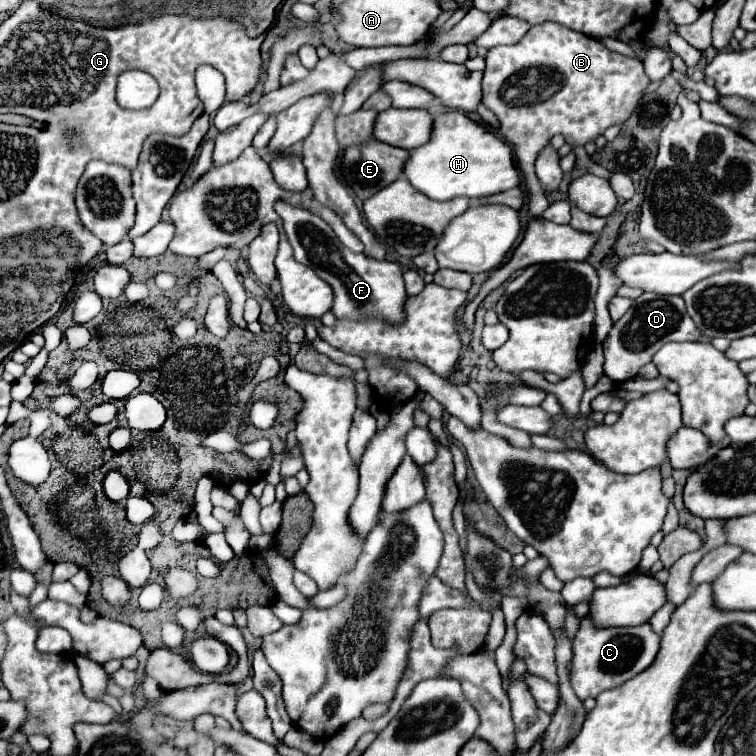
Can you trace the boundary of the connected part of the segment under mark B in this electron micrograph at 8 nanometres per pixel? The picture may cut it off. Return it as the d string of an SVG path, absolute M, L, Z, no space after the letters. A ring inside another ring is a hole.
M558 22L532 26L518 44L490 48L484 60L486 60L486 68L482 78L482 104L498 116L502 124L500 134L506 138L510 146L514 146L518 170L528 197L529 215L541 216L549 206L549 201L535 174L534 160L538 152L556 134L564 134L566 144L576 148L596 140L600 134L604 134L606 128L624 124L638 106L640 98L644 96L646 90L644 66L638 58L626 58L618 52L612 52L600 40L588 38Z

